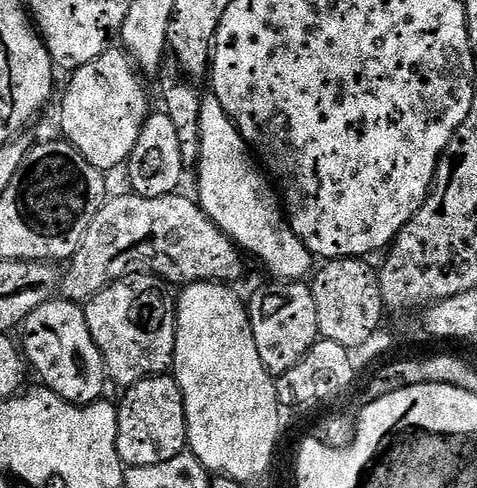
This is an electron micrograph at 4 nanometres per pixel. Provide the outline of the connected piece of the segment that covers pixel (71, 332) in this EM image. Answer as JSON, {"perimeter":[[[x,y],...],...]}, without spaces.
{"perimeter":[[[53,298],[38,306],[24,320],[22,331],[28,337],[22,340],[22,352],[27,363],[36,370],[37,374],[44,379],[43,387],[49,392],[56,392],[63,400],[71,404],[91,404],[99,401],[104,392],[104,380],[106,384],[106,369],[104,356],[100,348],[94,342],[90,334],[90,326],[86,322],[86,314],[79,303],[69,302],[67,299]]]}

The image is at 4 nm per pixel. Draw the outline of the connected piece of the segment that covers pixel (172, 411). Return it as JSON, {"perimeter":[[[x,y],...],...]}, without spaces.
{"perimeter":[[[171,375],[149,376],[127,389],[124,401],[119,401],[120,433],[116,449],[125,465],[135,468],[150,467],[174,459],[185,451],[188,427],[184,413],[184,396]]]}

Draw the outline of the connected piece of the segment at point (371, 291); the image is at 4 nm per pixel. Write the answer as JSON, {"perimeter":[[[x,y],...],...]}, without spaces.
{"perimeter":[[[364,258],[329,260],[310,280],[321,337],[340,343],[347,350],[365,342],[384,324],[386,305],[380,293],[380,277],[368,263]]]}

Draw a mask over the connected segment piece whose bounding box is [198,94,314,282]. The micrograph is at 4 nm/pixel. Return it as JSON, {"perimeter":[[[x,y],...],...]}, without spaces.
{"perimeter":[[[211,94],[201,99],[198,148],[198,203],[204,213],[232,239],[237,248],[249,257],[257,256],[276,275],[273,277],[277,281],[303,281],[313,271],[312,251],[296,237],[294,230],[288,225],[288,217],[273,181],[265,175],[261,165],[254,159],[252,149],[236,129],[236,123],[226,114],[222,102],[218,102],[218,98]]]}

